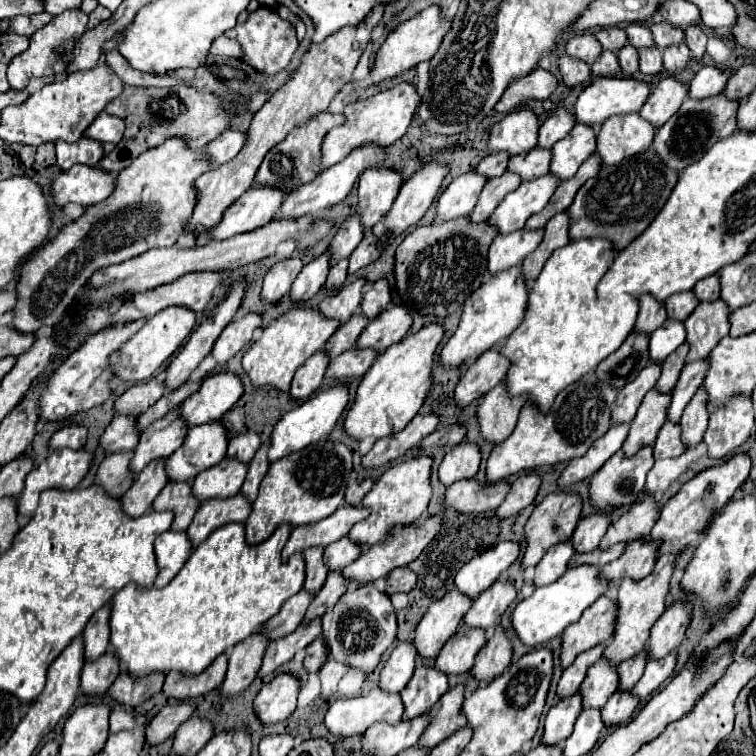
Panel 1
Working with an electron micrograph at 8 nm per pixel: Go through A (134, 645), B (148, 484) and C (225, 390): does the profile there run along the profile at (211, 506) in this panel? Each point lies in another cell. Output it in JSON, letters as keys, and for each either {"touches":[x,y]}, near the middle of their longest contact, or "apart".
{"A":{"touches":[217,529]},"B":"apart","C":"apart"}

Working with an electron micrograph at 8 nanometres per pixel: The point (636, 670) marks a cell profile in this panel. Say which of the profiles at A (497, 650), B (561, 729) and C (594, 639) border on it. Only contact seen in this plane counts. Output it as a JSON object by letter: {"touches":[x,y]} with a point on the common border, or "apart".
{"A":"apart","B":"apart","C":"apart"}

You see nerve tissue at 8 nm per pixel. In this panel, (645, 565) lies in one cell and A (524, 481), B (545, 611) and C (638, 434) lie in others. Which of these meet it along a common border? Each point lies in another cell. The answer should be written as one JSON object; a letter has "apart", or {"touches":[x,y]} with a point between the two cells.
{"A":"apart","B":{"touches":[600,577]},"C":"apart"}

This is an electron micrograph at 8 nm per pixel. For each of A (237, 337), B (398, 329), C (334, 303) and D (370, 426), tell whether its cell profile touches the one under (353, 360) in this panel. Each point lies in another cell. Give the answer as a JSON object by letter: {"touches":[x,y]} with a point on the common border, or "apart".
{"A":"apart","B":{"touches":[367,348]},"C":"apart","D":{"touches":[370,366]}}

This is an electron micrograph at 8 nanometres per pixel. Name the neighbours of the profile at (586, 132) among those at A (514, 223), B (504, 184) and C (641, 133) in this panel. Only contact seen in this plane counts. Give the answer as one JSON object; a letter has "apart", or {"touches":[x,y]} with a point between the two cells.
{"A":{"touches":[554,176]},"B":"apart","C":{"touches":[595,142]}}

